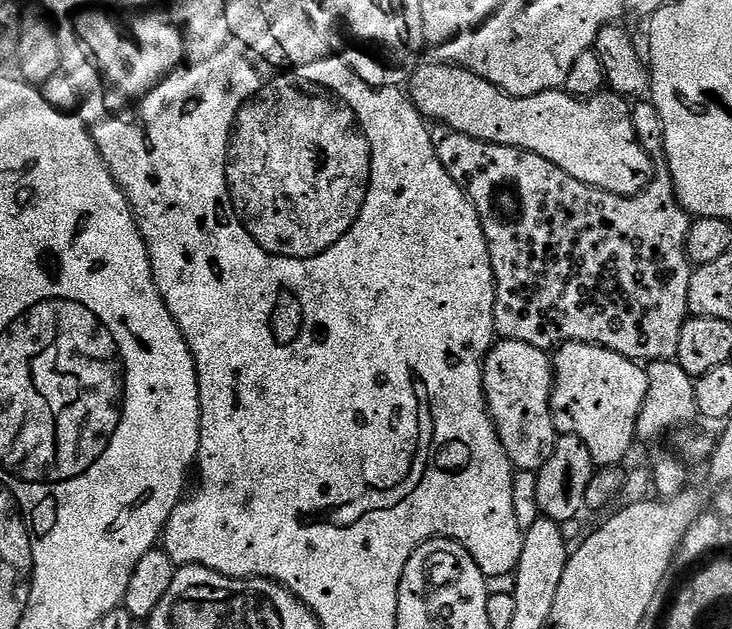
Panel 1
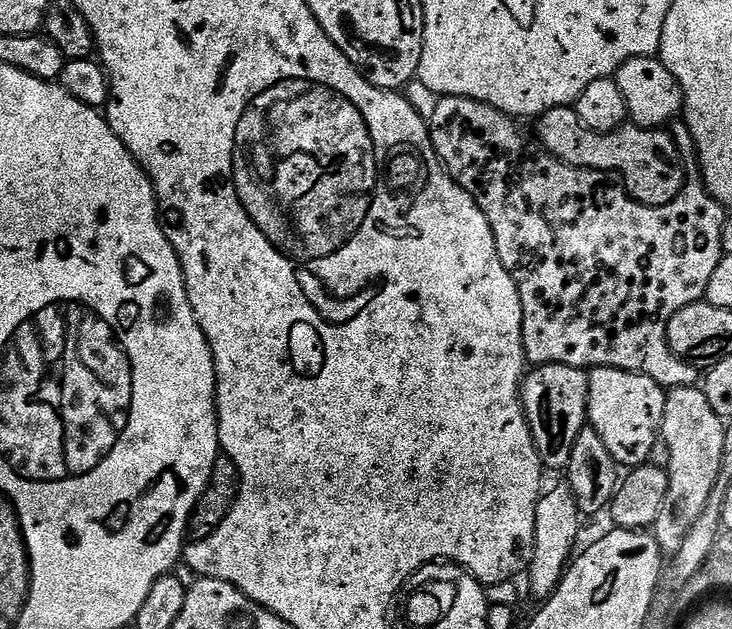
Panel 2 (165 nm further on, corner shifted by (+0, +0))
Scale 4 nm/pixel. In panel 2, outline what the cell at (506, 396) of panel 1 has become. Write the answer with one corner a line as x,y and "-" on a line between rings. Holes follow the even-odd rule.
541,364
533,367
525,375
520,389
520,399
524,402
524,416
528,419
534,444
545,469
567,469
570,458
574,454
574,442
578,438
578,434
585,428
588,419
588,377
589,373
585,369
561,364

